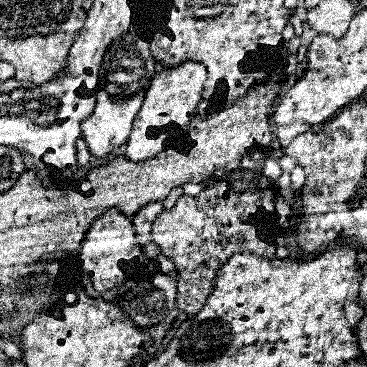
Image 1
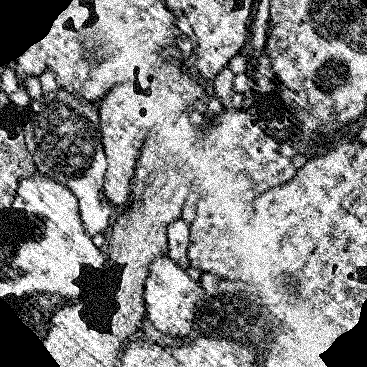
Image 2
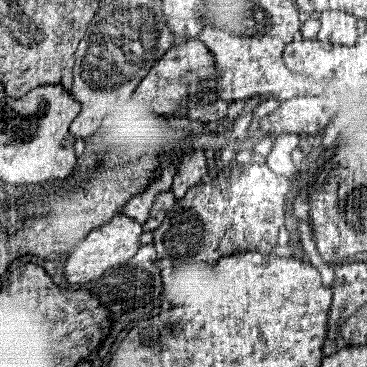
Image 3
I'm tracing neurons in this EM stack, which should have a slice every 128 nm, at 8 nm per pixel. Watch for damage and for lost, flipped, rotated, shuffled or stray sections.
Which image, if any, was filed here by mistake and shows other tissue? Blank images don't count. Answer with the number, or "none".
none

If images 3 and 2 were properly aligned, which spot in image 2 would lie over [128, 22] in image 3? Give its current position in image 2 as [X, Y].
[48, 106]

